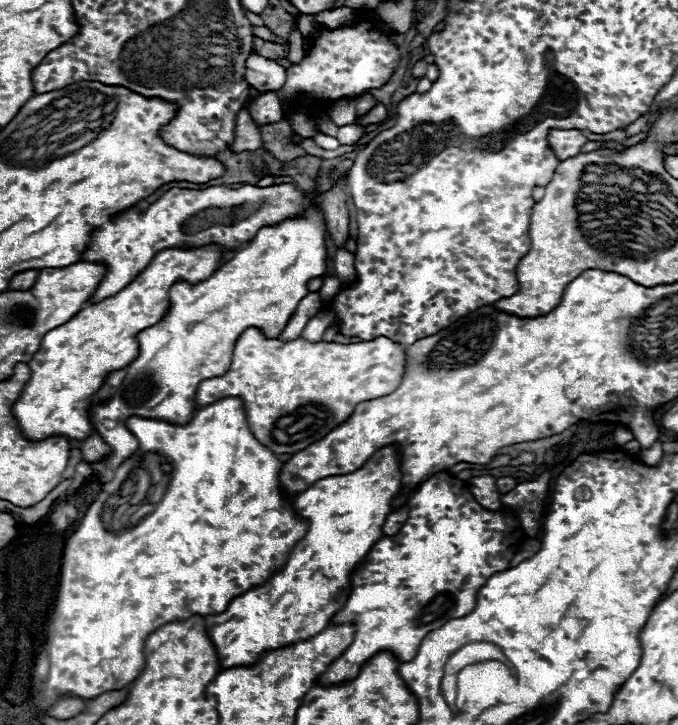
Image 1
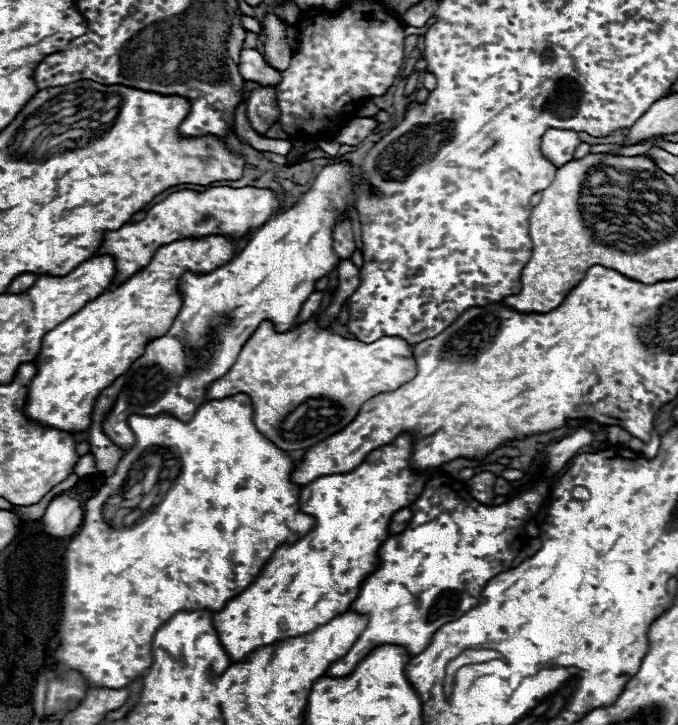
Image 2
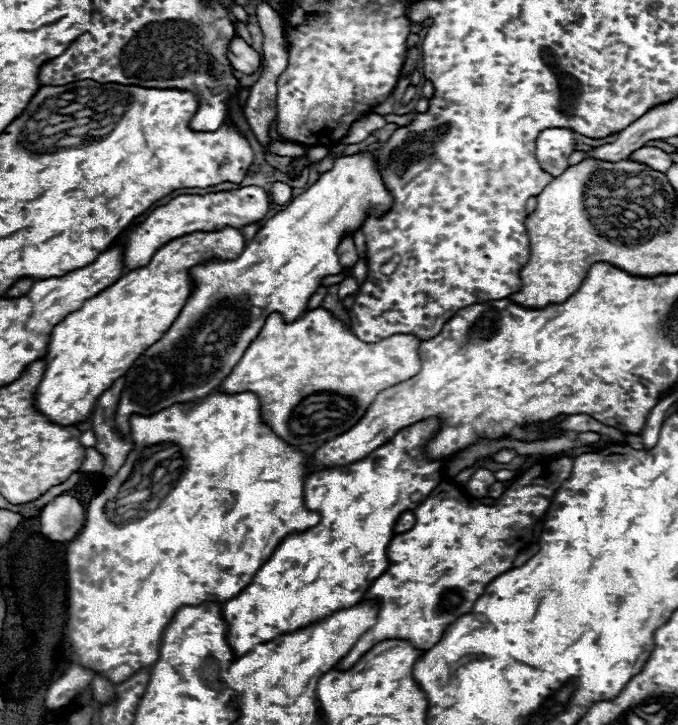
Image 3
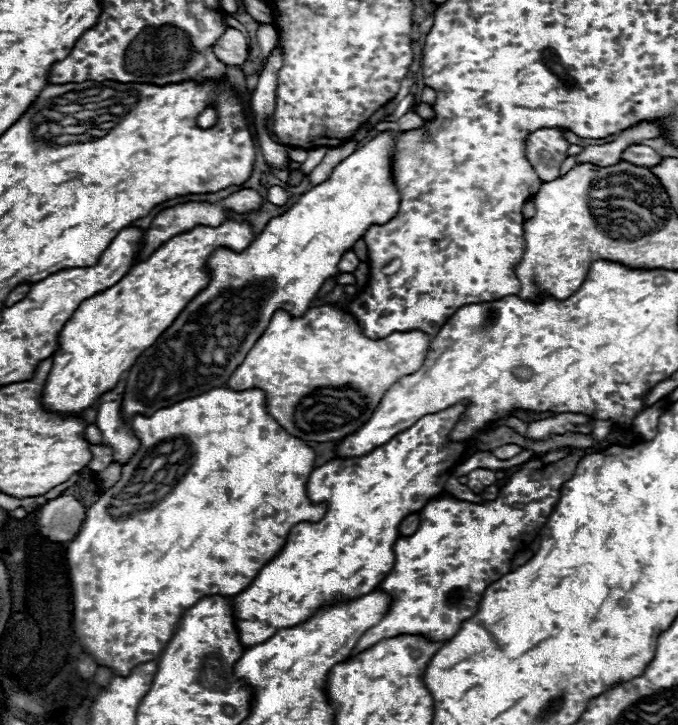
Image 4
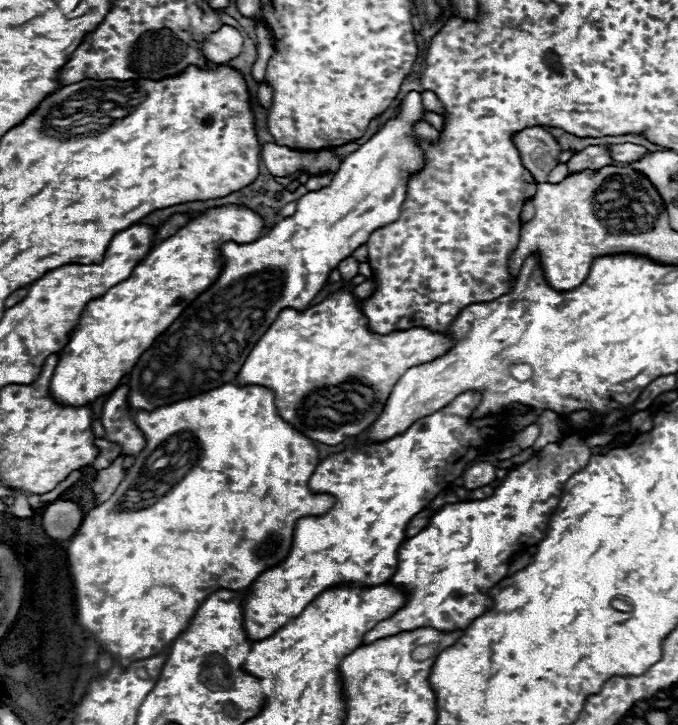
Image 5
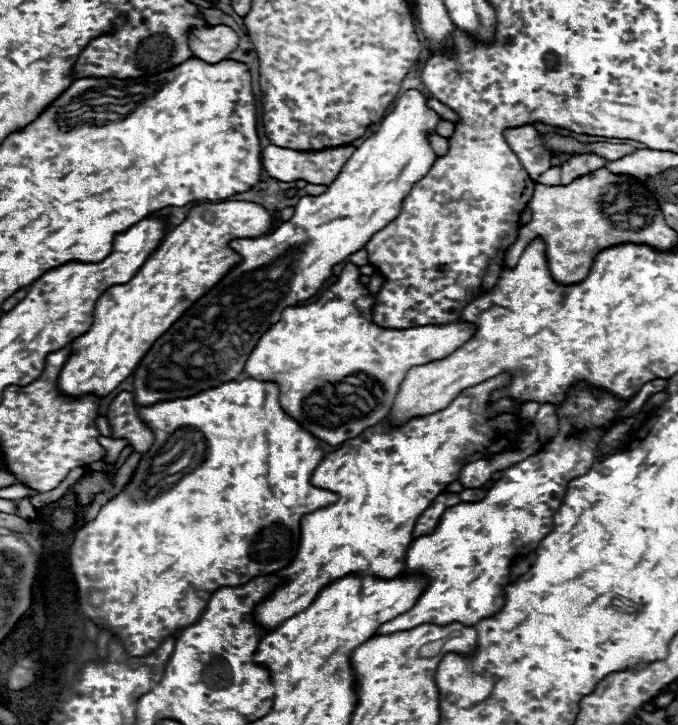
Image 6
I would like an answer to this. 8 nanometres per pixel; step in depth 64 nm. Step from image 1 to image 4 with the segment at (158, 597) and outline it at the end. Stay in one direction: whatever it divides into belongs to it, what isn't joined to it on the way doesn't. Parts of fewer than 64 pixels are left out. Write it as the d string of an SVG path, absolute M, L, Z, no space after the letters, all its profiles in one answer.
M214 388L202 396L182 400L170 408L160 408L152 416L134 414L130 420L130 426L140 440L140 448L136 454L122 466L120 480L104 492L86 512L86 520L78 532L78 536L68 542L66 548L66 560L70 570L70 582L72 582L72 628L82 644L84 652L90 654L96 664L102 664L110 668L116 676L128 676L134 666L158 660L162 654L166 642L174 634L174 628L178 624L178 618L182 612L190 606L194 606L204 596L236 596L244 588L250 586L250 582L256 578L260 568L264 568L284 546L288 532L300 524L300 522L318 522L322 520L326 512L326 504L312 504L306 494L306 482L314 468L314 450L306 446L302 440L296 440L288 436L266 412L264 392L250 388L250 390L230 390L230 388Z

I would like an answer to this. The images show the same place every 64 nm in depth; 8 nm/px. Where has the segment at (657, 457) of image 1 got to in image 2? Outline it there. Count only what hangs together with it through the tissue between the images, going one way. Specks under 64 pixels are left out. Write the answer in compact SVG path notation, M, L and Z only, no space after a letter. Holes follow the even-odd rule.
M654 432L649 443L644 444L641 452L646 459L652 459L656 456L660 447L660 436ZM647 455L647 456L645 456Z

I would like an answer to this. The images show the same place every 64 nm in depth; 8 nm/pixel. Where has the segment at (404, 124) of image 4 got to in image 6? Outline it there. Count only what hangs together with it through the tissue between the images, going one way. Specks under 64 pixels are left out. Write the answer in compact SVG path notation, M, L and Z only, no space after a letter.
M436 133L428 135L428 140L438 156L443 156L448 151L448 140Z

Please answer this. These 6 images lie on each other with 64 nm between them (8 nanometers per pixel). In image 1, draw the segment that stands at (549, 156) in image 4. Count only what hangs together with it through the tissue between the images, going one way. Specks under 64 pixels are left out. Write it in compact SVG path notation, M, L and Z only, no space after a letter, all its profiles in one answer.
M552 130L548 140L560 160L576 156L580 148L588 142L588 138L580 130Z

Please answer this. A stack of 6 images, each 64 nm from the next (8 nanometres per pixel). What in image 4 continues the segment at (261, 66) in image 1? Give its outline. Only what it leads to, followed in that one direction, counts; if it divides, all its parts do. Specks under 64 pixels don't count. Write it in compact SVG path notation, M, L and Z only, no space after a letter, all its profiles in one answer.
M228 28L228 32L224 32L224 36L216 42L214 52L228 66L244 66L246 62L250 62L250 50L246 38L242 32L234 28Z

